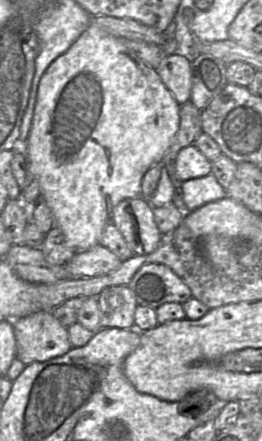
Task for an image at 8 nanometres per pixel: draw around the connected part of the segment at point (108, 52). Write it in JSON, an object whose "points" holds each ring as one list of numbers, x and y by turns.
{"points":[[90,24,88,28,80,35,80,37,72,44,72,46,62,55,57,57,47,68,45,73,43,74,39,86,38,86,38,93,37,93,37,100,34,108,34,115,32,119,32,125,30,128,30,132,28,135,28,138,25,142,25,144,22,145,22,149,24,150,26,154,26,158,28,161,28,166,32,173,36,176,39,182,40,186,40,195,45,199,48,207,50,208,52,215,55,220,55,226,58,226,63,234,66,237,66,240,68,242,68,245,72,248,74,248,77,252,84,252,96,245,100,245,100,240,102,237,102,233,105,229,105,227,111,222,111,215,114,207,118,205,121,201,129,198,135,198,141,196,141,185,142,185,142,179,145,175,145,173,153,166,161,165,163,158,171,146,171,144,174,141,174,138,179,130,180,125,180,105,175,100,171,92,167,89,167,87,162,82,157,69,152,68,151,66,145,64,143,61,141,61,139,58,134,56,123,44,122,40,126,38,118,38,105,30,101,29,95,24]]}

